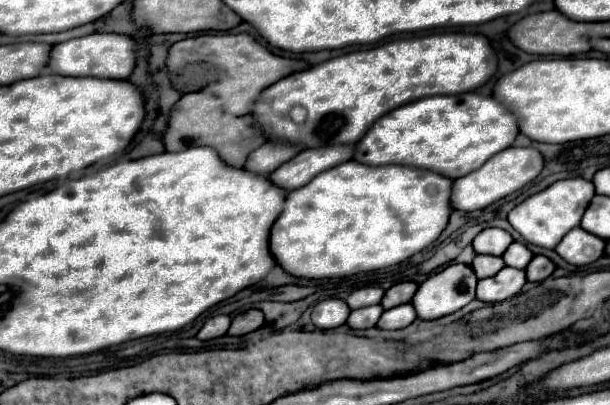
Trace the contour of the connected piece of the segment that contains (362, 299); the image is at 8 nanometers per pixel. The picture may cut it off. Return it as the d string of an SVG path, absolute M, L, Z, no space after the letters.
M369 286L369 288L359 288L359 290L351 292L345 302L347 302L347 306L349 306L351 310L357 310L357 308L363 308L363 306L379 304L381 298L383 298L383 294L385 294L385 292L383 292L381 288L373 288L373 286Z

